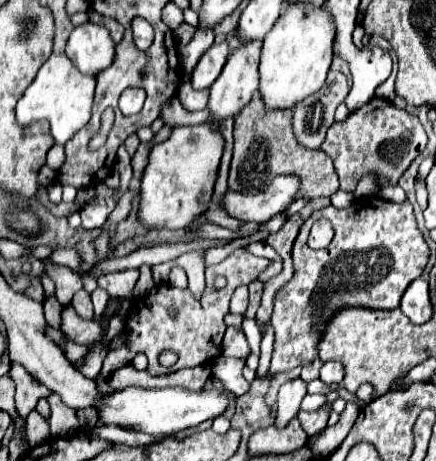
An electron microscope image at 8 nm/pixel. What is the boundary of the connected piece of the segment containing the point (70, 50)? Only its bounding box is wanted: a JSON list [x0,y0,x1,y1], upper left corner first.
[65,21,115,75]

